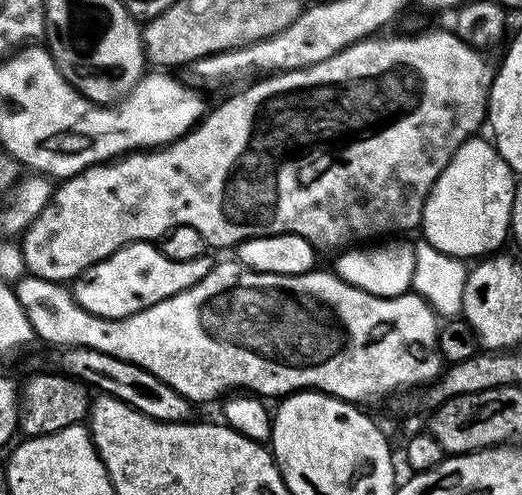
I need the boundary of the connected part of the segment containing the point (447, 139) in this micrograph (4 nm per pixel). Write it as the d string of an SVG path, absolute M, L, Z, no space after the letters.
M436 28L433 32L416 32L413 36L384 36L385 34L376 34L371 38L365 38L363 40L357 40L355 44L350 44L348 47L341 50L338 54L334 54L330 58L326 58L322 62L314 62L310 66L305 68L295 68L289 72L274 72L265 75L265 80L260 80L257 84L252 84L249 88L244 88L241 92L233 94L229 100L224 100L216 109L209 111L205 115L204 119L200 121L196 127L192 128L183 136L177 140L173 140L172 143L163 145L159 148L153 148L151 150L137 150L127 153L111 162L105 162L102 164L93 164L92 167L82 170L76 176L69 176L63 182L55 185L52 196L49 198L49 202L46 207L38 214L36 221L31 224L26 231L19 237L18 243L22 258L24 259L27 271L31 275L42 278L43 280L54 280L57 282L72 282L75 281L77 276L80 276L89 268L94 266L98 262L102 262L102 258L106 258L110 254L114 254L118 251L123 244L139 244L141 242L156 242L161 237L167 235L172 228L178 227L180 224L193 227L194 230L198 230L198 234L204 239L205 245L209 249L212 248L229 248L229 250L235 249L237 245L243 243L246 239L252 239L255 236L266 235L280 235L289 232L292 235L300 235L306 242L313 245L317 253L323 254L323 252L332 252L331 254L339 253L341 250L347 250L353 246L360 246L365 243L364 240L367 236L384 236L387 232L404 232L407 228L415 229L420 222L420 214L424 209L424 198L429 189L432 188L433 181L436 180L438 174L443 170L445 165L448 164L448 159L451 158L452 153L455 152L456 147L459 146L462 141L468 139L469 136L479 133L482 125L485 123L488 114L488 89L490 87L490 68L488 72L488 64L484 61L484 56L479 47L470 45L462 39L461 36L456 35L451 30L445 30Z

